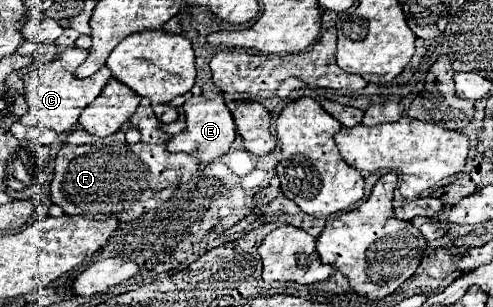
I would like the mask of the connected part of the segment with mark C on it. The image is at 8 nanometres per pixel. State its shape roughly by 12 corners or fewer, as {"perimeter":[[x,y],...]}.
{"perimeter":[[69,47],[25,77],[23,125],[65,133],[111,77]]}

